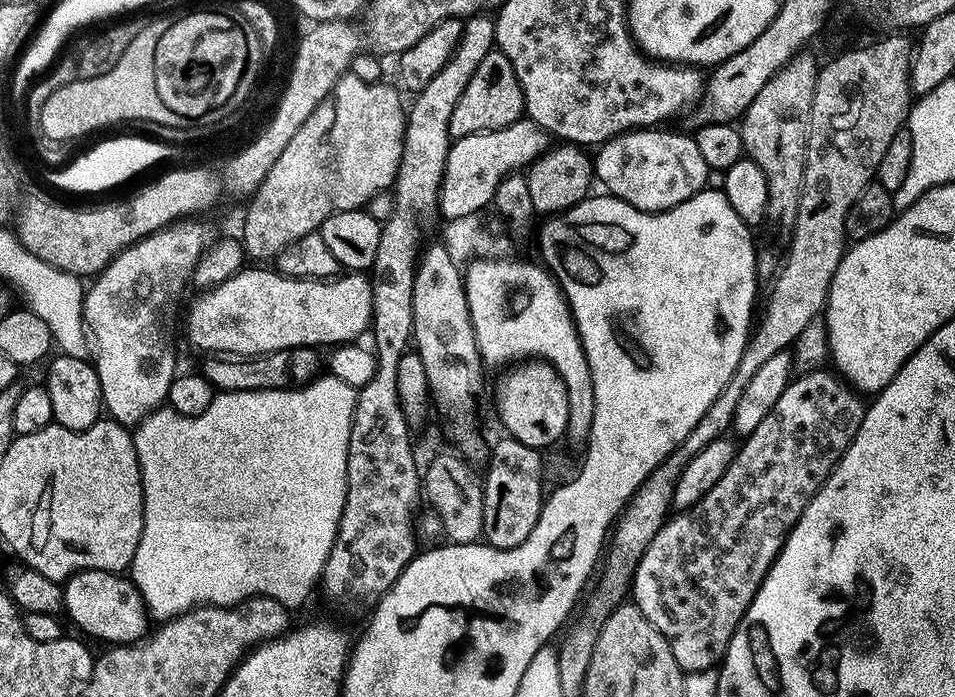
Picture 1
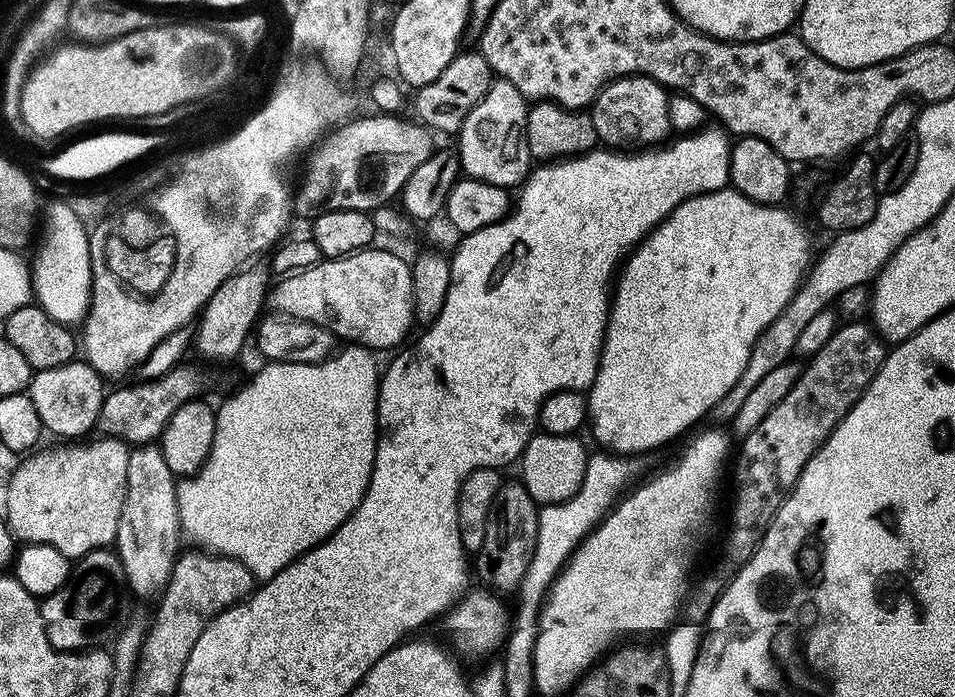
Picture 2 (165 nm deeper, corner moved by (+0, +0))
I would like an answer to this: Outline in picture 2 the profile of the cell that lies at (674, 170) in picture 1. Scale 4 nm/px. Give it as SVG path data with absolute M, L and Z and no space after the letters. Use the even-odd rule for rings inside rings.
M619 76L604 85L590 105L597 141L612 150L624 150L635 140L652 142L655 136L670 132L668 123L669 93L649 76Z

